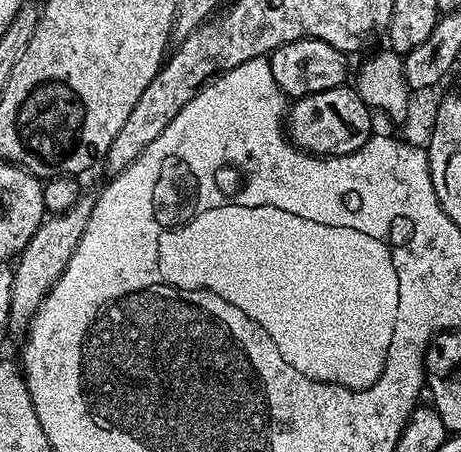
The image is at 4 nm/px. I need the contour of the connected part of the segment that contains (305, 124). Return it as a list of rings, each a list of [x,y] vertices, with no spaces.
[[[352,86],[309,92],[291,101],[286,112],[286,135],[296,147],[314,156],[345,156],[358,150],[373,135],[373,113]]]

